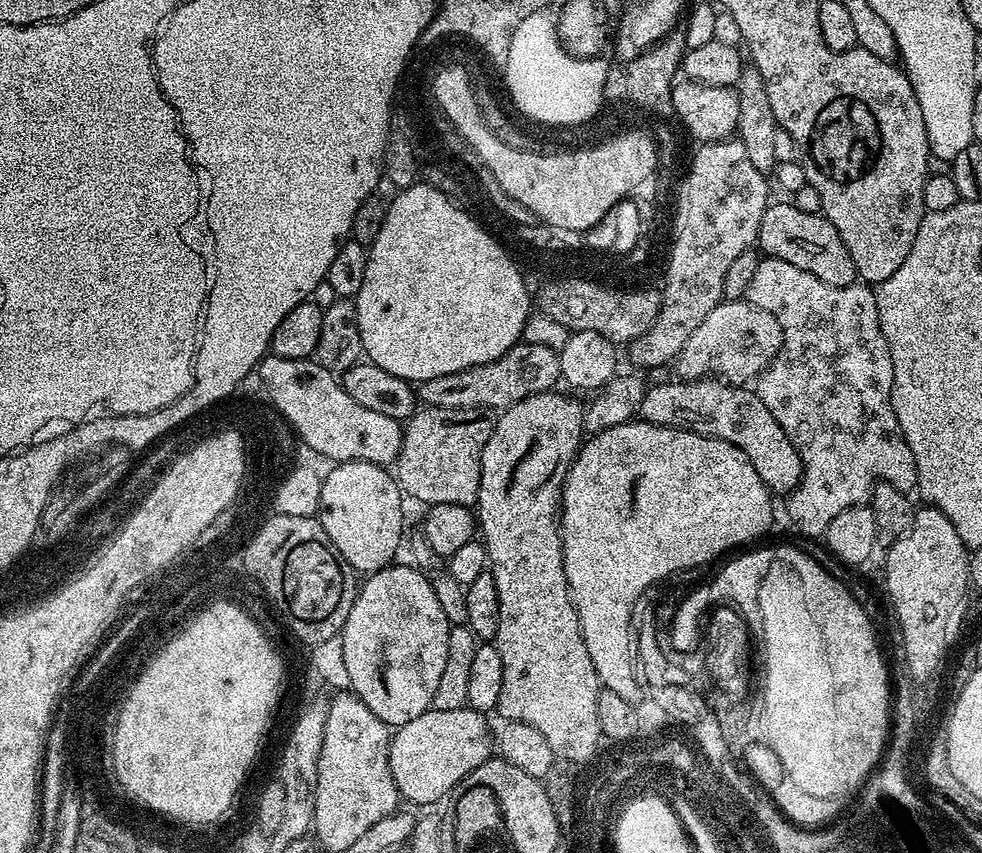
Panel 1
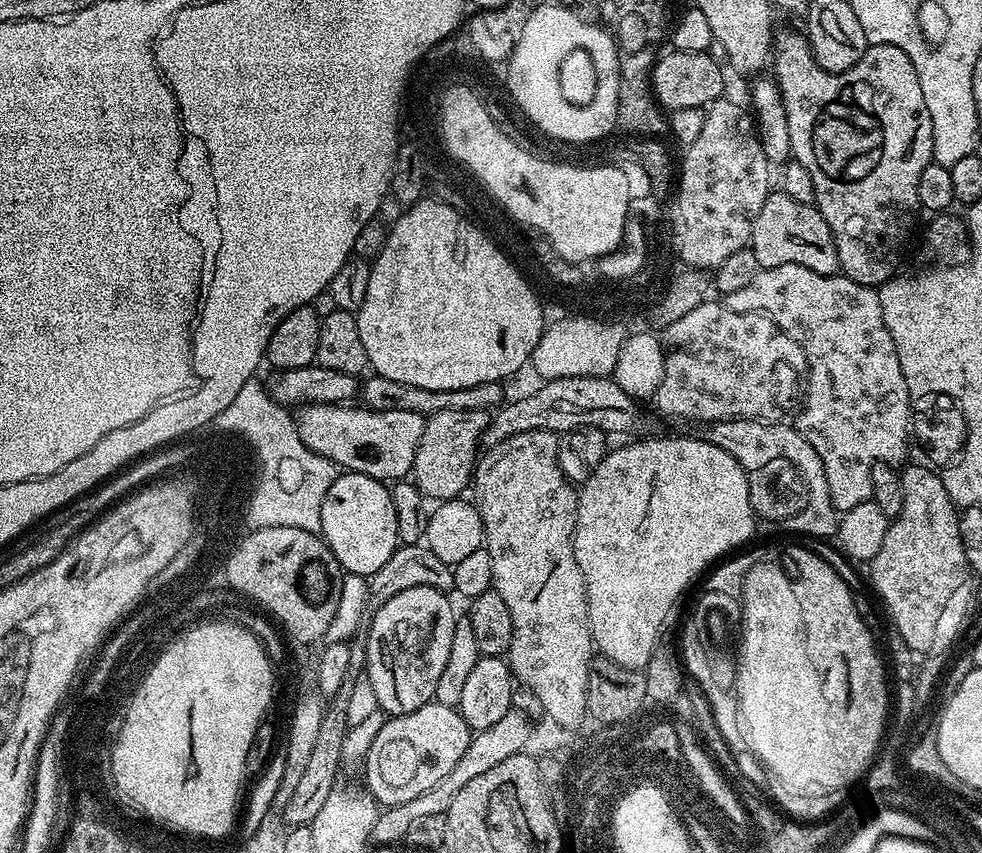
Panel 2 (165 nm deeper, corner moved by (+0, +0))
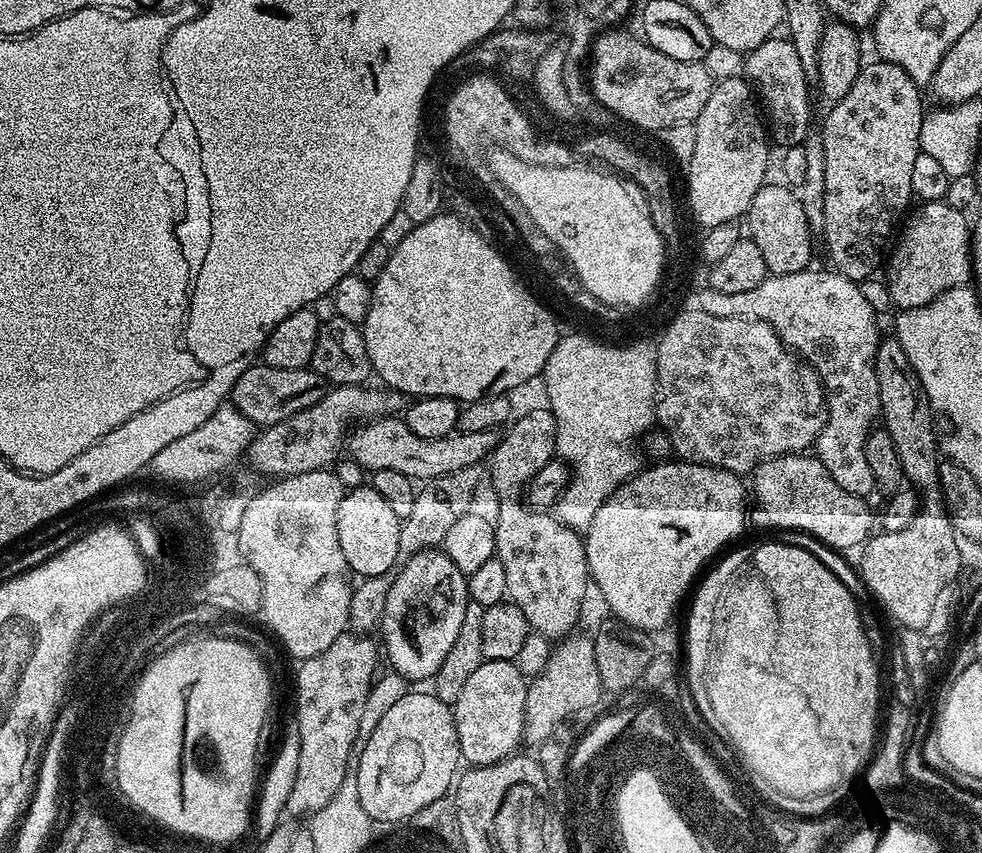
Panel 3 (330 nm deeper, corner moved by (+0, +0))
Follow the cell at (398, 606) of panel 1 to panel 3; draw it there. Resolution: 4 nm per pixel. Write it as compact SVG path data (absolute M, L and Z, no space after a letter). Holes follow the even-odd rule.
M439 547L427 548L406 561L392 577L386 610L380 618L379 631L384 632L382 652L392 663L391 671L409 682L431 681L438 666L442 666L442 658L450 654L454 638L458 638L469 599L464 572Z

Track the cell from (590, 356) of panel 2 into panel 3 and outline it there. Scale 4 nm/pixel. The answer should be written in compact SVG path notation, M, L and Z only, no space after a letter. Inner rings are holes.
M640 338L635 347L628 349L628 351L611 351L609 348L597 347L597 344L588 343L588 340L580 340L580 339L563 339L559 343L559 347L555 348L550 355L548 355L548 361L542 365L542 377L544 376L544 392L548 395L548 401L546 401L547 407L554 414L554 418L556 419L556 456L559 459L563 460L565 464L568 465L570 469L570 475L568 478L568 487L565 488L564 493L560 495L560 500L555 506L554 515L556 519L560 520L567 528L573 528L574 531L578 533L583 533L590 526L590 522L594 522L594 514L598 514L598 510L602 506L602 502L606 502L613 494L618 491L622 485L625 484L626 481L632 479L633 476L636 475L637 472L640 471L642 467L642 461L640 461L640 452L636 449L636 439L639 438L640 435L643 434L644 431L647 430L648 427L653 427L654 421L656 419L656 344L650 342L647 344L647 339Z

